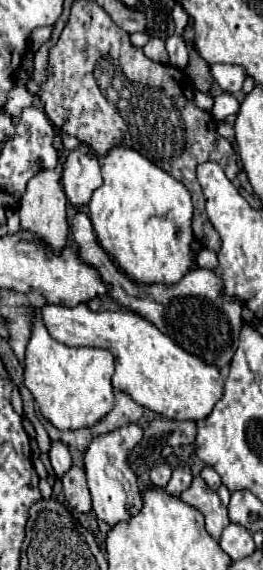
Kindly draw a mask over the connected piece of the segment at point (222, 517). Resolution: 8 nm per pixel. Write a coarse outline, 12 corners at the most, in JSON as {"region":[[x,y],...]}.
{"region":[[195,477],[179,497],[203,513],[207,533],[219,539],[231,523],[217,493]]}

